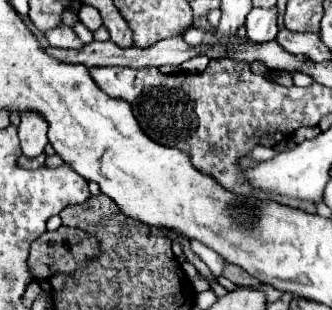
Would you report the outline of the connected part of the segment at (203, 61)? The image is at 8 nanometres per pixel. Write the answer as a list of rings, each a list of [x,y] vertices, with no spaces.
[[[198,55],[181,65],[181,70],[183,72],[202,72],[205,70],[207,65],[209,64],[210,59],[205,55]]]

